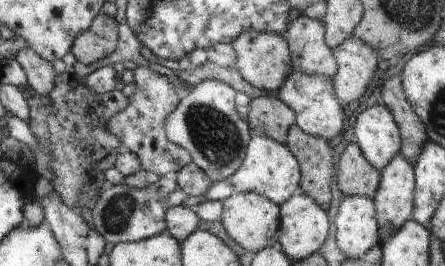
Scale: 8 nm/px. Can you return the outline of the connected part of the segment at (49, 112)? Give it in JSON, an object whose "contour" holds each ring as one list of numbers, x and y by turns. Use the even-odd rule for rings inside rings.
{"contour":[[69,69,67,72,60,73,56,80,53,89,49,95,39,95,31,86,25,84,19,86,27,105,29,105,29,125,31,131,41,147,51,154,51,161,49,162,49,169,53,174,51,185,54,187,55,193,63,199,63,203,74,210,75,205,79,203,81,191,89,181,89,171,91,167,96,167,107,155,111,153,120,152,120,141,107,129,107,121,116,113,121,113,128,104,128,97,126,97,121,89,114,89,113,91,97,95,91,89,87,89,85,79,80,78]]}

